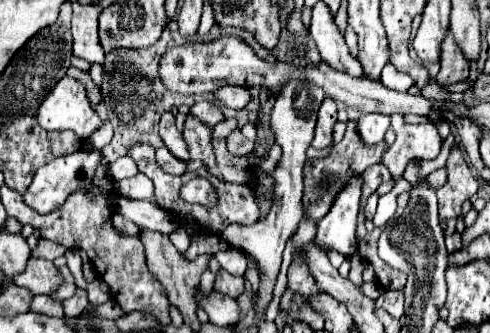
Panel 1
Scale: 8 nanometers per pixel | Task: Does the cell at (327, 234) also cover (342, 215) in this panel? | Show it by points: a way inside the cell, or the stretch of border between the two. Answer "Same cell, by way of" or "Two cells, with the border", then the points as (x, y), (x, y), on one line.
Same cell, by way of (337, 224)

